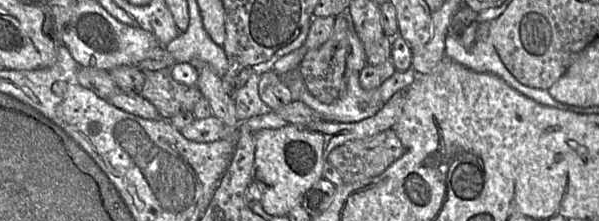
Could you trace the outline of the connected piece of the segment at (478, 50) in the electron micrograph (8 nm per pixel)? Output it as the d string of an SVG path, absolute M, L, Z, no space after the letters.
M446 36L445 39L445 57L448 59L452 59L464 67L475 71L477 73L491 73L494 74L501 79L503 79L510 87L517 90L521 94L523 94L526 97L529 97L539 104L546 103L552 108L569 111L569 105L565 103L561 103L559 101L556 101L545 89L545 91L532 88L526 85L523 85L520 83L505 67L503 62L501 61L495 47L492 43L488 41L476 41L475 38L473 40L473 43L470 43L469 48L465 48L465 46L461 45L460 43L460 37L458 37L458 40L454 39L452 36Z

